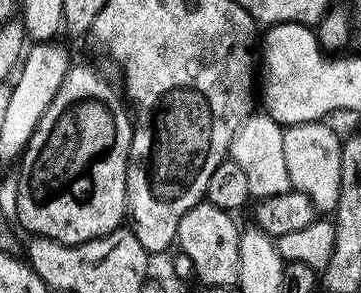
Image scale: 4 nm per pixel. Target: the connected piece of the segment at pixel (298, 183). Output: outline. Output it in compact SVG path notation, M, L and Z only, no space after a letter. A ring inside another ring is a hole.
M309 121L299 125L287 125L284 135L284 163L288 163L288 175L293 188L312 199L315 210L322 215L333 214L340 199L340 155L343 138L337 137L322 121Z

